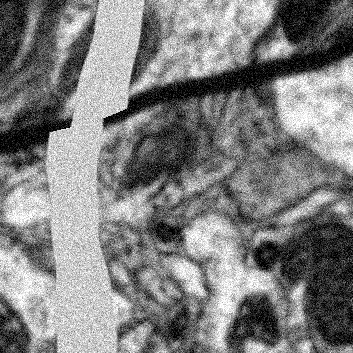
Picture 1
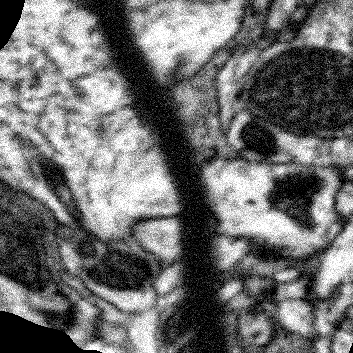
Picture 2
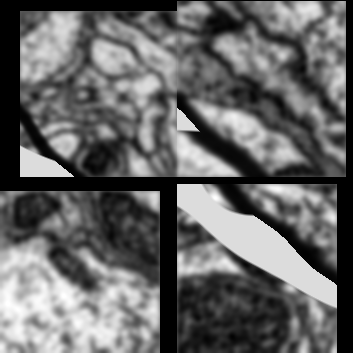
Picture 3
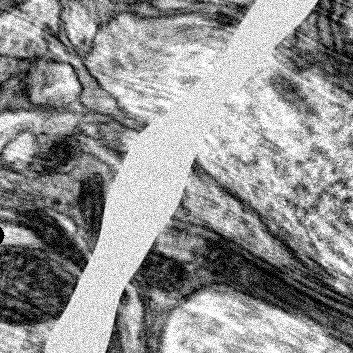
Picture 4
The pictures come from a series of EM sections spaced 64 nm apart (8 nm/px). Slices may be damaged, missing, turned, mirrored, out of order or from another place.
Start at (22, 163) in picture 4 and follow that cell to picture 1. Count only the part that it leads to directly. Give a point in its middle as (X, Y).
(187, 274)

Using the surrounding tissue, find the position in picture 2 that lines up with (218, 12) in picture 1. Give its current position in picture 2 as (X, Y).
(50, 65)

